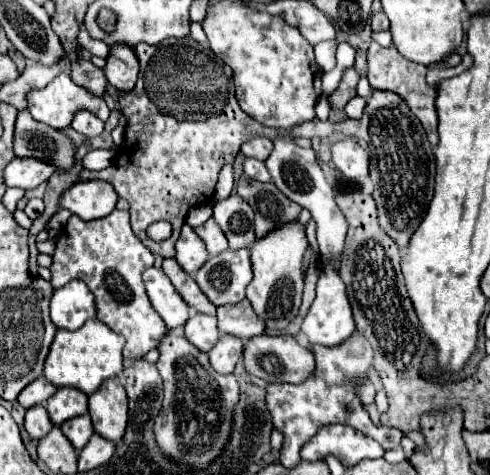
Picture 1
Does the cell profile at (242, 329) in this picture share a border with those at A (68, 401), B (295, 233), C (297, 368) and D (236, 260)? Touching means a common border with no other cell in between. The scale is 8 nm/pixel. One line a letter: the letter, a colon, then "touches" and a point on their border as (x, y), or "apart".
A: apart
B: touches (256, 312)
C: touches (255, 335)
D: touches (231, 303)

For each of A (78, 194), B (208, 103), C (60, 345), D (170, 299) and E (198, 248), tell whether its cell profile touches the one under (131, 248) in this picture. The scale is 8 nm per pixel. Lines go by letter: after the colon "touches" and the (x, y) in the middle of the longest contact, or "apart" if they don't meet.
A: touches (92, 219)
B: touches (137, 235)
C: touches (114, 333)
D: touches (149, 299)
E: apart

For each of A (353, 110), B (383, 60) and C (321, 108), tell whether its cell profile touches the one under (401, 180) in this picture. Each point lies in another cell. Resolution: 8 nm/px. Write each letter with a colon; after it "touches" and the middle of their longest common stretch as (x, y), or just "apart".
A: touches (362, 112)
B: touches (411, 110)
C: touches (321, 121)

